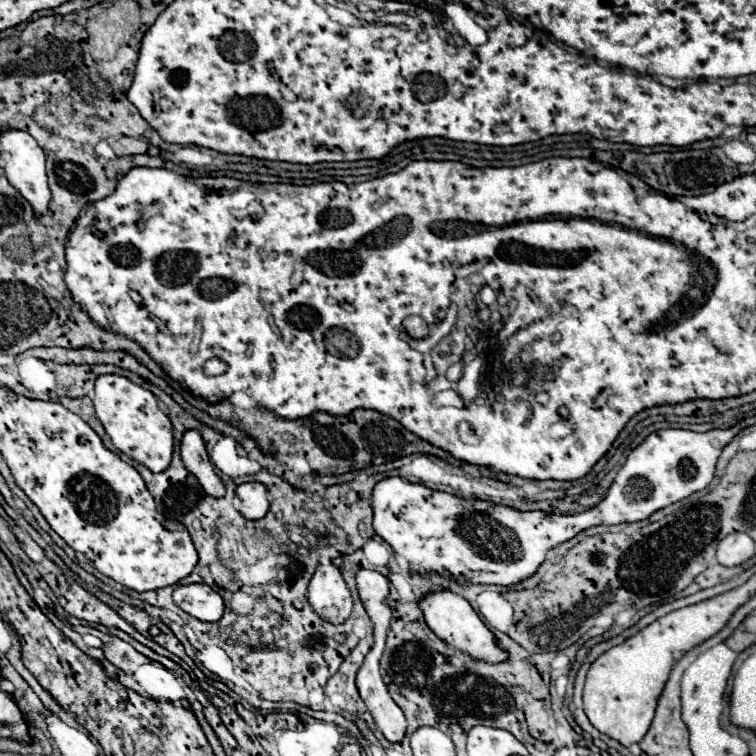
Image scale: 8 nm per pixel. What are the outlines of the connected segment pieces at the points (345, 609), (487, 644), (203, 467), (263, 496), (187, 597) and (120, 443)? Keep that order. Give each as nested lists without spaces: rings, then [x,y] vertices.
[[[328,557],[320,559],[316,573],[308,585],[308,601],[312,609],[326,621],[338,625],[352,611],[352,597],[342,573]]]
[[[440,589],[440,591],[428,591],[420,601],[418,607],[422,609],[424,621],[426,625],[448,645],[460,649],[460,651],[468,651],[474,659],[484,659],[484,661],[502,661],[506,659],[504,651],[498,647],[494,635],[490,633],[490,629],[482,623],[482,619],[478,617],[478,613],[472,609],[472,605],[452,593],[450,589]]]
[[[188,429],[182,437],[182,461],[184,467],[200,481],[200,485],[204,487],[204,491],[212,497],[222,497],[226,493],[222,479],[216,475],[216,469],[206,453],[206,443],[204,437],[200,435],[200,431],[196,429]]]
[[[250,481],[250,483],[238,485],[236,487],[236,495],[242,499],[240,513],[246,519],[262,519],[268,513],[268,509],[270,509],[268,489],[266,489],[266,485],[262,485],[258,481]]]
[[[192,583],[192,585],[178,585],[174,589],[174,603],[186,611],[188,615],[206,621],[216,623],[224,615],[224,601],[222,597],[210,589],[204,583]]]
[[[100,375],[100,379],[96,379],[94,409],[116,449],[146,465],[154,473],[168,467],[172,459],[172,423],[148,389],[122,375]]]

